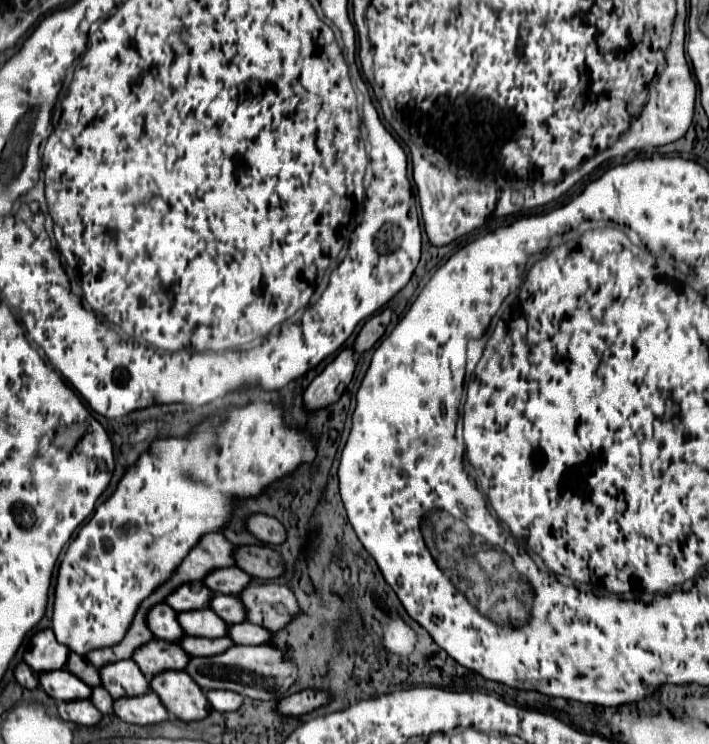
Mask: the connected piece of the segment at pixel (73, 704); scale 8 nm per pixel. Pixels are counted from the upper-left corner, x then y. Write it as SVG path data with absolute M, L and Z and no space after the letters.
M90 699L58 703L58 713L64 721L72 721L72 723L84 725L84 727L94 727L102 719L102 713L92 705Z

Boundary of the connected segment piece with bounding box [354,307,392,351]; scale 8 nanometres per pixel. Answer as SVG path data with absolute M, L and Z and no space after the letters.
M386 307L384 311L380 311L380 315L370 317L370 319L364 323L364 327L360 329L360 333L358 333L356 341L354 341L354 349L356 349L356 351L366 351L366 349L370 349L370 347L384 335L384 331L386 331L386 327L388 327L388 323L390 323L390 317L392 317L392 309L390 309L390 307Z

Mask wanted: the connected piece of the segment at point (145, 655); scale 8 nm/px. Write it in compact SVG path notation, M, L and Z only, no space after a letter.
M152 639L148 645L140 647L134 653L134 661L138 663L140 671L148 679L152 679L162 671L184 671L190 661L190 655L178 643Z

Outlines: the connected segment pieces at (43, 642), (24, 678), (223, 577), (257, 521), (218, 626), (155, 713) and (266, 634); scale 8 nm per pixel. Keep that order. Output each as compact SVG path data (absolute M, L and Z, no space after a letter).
M44 629L30 639L30 647L24 653L24 661L36 671L56 671L66 667L70 649L56 641L52 629Z
M20 663L20 665L16 667L14 677L16 677L16 681L18 681L22 687L26 687L26 689L36 689L36 687L40 685L40 683L38 683L38 675L36 675L30 667L26 667L26 663Z
M228 567L228 569L218 569L212 571L204 583L214 591L214 593L222 593L222 595L240 595L240 591L244 591L250 583L252 577L248 573L244 573L238 567Z
M256 513L248 519L248 531L258 537L264 543L272 543L272 545L280 545L286 541L286 529L280 521L276 521L274 517Z
M212 609L206 611L186 611L186 613L178 613L182 629L186 631L186 635L194 635L194 637L208 637L208 639L216 639L216 637L226 637L228 635L228 623L224 619L220 619Z
M154 691L134 699L118 699L114 701L114 713L132 725L156 725L170 717L160 697Z
M240 623L230 625L230 639L238 645L266 645L272 643L272 633L264 627L258 627L254 623Z

